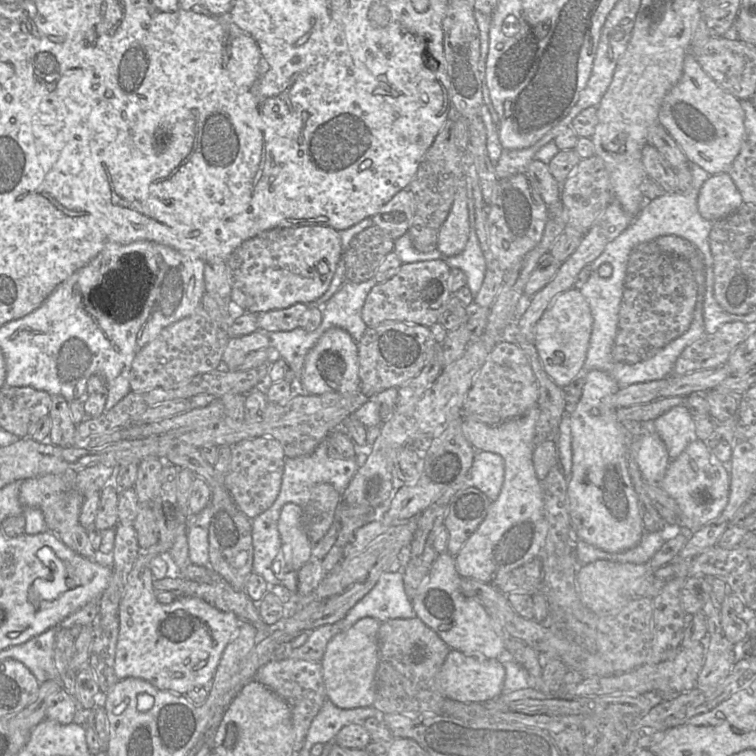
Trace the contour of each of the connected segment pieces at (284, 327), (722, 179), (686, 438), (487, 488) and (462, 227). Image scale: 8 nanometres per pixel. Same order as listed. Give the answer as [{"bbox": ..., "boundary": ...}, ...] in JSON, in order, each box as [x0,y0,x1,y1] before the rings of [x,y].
[{"bbox":[258,302,310,331],"boundary":[[[298,302],[284,309],[258,313],[258,329],[267,331],[290,331],[301,327],[303,316],[310,304]]]},{"bbox":[697,172,743,222],"boundary":[[[727,172],[710,175],[697,198],[699,213],[711,222],[730,215],[743,204],[741,193]]]},{"bbox":[652,405,695,460],"boundary":[[[683,405],[674,406],[652,423],[655,431],[664,441],[670,460],[676,459],[695,438],[693,417]]]},{"bbox":[469,451,504,501],"boundary":[[[476,451],[469,473],[470,484],[482,491],[488,499],[495,501],[504,480],[504,460],[495,453]]]},{"bbox":[437,178,469,256],"boundary":[[[463,178],[458,183],[449,215],[439,230],[437,249],[446,256],[458,255],[464,250],[469,233],[468,198]]]}]

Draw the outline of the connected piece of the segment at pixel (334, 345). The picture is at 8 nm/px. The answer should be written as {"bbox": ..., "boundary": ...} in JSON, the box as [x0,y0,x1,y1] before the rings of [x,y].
{"bbox":[301,329,360,395],"boundary":[[[344,329],[327,330],[307,353],[301,376],[301,388],[310,395],[325,393],[355,394],[360,390],[358,343]]]}

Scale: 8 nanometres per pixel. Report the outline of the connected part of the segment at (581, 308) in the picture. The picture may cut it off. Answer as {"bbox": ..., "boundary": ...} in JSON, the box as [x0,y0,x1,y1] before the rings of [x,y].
{"bbox":[534,287,592,387],"boundary":[[[575,287],[558,295],[538,320],[534,344],[545,372],[558,387],[565,387],[583,372],[592,324],[590,306]]]}

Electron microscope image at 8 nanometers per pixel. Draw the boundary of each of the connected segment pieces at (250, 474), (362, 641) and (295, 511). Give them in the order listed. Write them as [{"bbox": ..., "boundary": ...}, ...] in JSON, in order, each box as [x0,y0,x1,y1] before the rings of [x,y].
[{"bbox":[225,436,286,520],"boundary":[[[267,436],[242,440],[231,447],[232,459],[225,475],[225,486],[240,511],[252,520],[269,509],[277,499],[286,456],[281,443]]]},{"bbox":[321,618,380,709],"boundary":[[[362,618],[349,629],[336,634],[326,646],[321,660],[326,697],[341,709],[373,706],[376,697],[377,635],[380,624],[375,618]]]},{"bbox":[278,503,314,572],"boundary":[[[294,503],[285,504],[278,530],[283,558],[287,566],[298,572],[309,560],[314,546],[305,530],[303,509]]]}]

